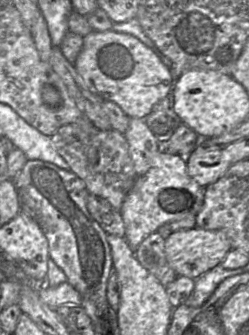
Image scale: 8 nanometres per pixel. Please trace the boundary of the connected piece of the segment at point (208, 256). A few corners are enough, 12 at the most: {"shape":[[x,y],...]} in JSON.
{"shape":[[191,228],[165,239],[177,276],[198,278],[231,250],[222,230]]}

